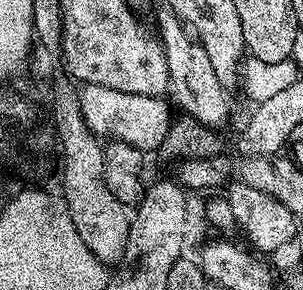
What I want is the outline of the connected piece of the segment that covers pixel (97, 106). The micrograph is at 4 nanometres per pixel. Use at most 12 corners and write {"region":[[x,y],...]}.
{"region":[[85,83],[93,135],[160,148],[174,118],[163,98]]}

